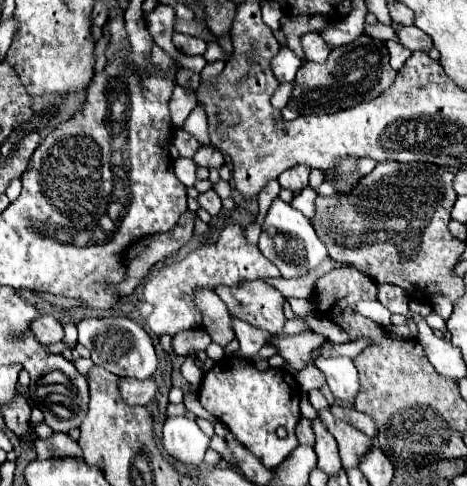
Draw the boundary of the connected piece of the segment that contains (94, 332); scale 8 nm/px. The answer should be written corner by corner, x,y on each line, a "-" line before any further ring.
85,318
77,324
79,344
83,344
91,352
91,360
97,366
117,374
117,376
133,376
133,378
149,378
157,368
157,354
149,334
129,318

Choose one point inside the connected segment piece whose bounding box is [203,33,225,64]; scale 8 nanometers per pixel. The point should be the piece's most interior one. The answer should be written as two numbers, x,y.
214,52

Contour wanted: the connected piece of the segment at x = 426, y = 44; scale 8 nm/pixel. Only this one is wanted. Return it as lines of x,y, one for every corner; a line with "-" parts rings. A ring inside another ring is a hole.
399,24
397,30
395,30
395,34
397,34
399,42
401,42
405,48
409,48
409,50
429,52
429,50
433,48
431,38
429,38
425,32
421,32
417,26
403,26
403,24

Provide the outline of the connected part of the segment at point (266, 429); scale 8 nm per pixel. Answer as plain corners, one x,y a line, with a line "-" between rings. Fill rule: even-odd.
225,356
219,360
205,376
199,388
201,406
215,414
233,434
235,438
247,446
265,468
275,470
277,462
283,462
293,448
297,448
295,426
301,418
299,412
301,386
299,382
283,368
269,368
259,372
251,362
239,360
235,356
-
283,426
287,430
287,438
277,438
275,430

